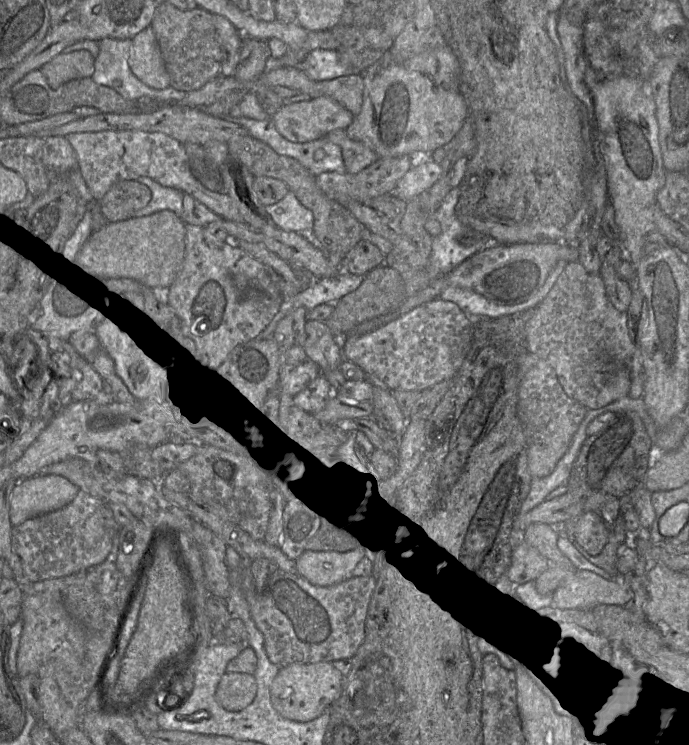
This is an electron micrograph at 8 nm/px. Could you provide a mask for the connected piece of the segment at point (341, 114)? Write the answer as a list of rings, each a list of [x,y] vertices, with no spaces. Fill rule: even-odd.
[[[320,96],[283,104],[272,119],[284,138],[305,143],[325,137],[332,130],[346,129],[354,115],[335,100]]]

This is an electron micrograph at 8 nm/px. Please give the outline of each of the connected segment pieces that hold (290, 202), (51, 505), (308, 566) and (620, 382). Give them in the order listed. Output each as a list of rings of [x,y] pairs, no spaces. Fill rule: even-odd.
[[[289,191],[277,203],[265,206],[265,210],[278,228],[312,236],[313,212],[302,205],[293,192]]]
[[[35,475],[19,481],[13,488],[9,518],[17,526],[29,518],[60,509],[69,504],[79,488],[58,475]]]
[[[363,549],[350,552],[305,550],[295,562],[297,574],[313,585],[328,587],[351,578],[355,567],[363,559],[365,559]]]
[[[570,262],[564,267],[547,296],[532,311],[532,317],[526,323],[524,346],[526,350],[546,361],[555,370],[559,383],[569,398],[590,410],[603,408],[620,398],[627,397],[632,381],[643,372],[640,350],[627,331],[626,314],[619,312],[611,303],[600,274],[587,272],[578,262]]]

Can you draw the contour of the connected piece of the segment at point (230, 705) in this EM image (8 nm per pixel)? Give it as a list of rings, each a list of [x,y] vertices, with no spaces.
[[[225,672],[217,684],[215,700],[226,711],[239,712],[252,703],[256,692],[253,674]]]

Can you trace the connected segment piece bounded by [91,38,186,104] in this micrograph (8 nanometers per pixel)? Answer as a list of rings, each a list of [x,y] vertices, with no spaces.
[[[104,38],[100,40],[98,42],[100,51],[95,59],[95,70],[91,79],[99,85],[113,89],[126,100],[149,100],[156,102],[156,104],[180,103],[186,92],[170,86],[165,89],[151,88],[132,73],[128,63],[131,44],[130,39]]]

